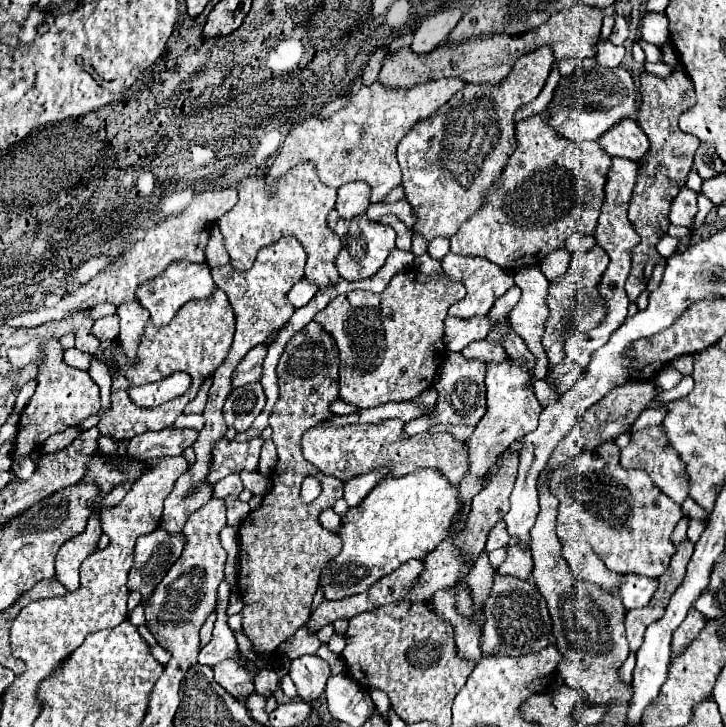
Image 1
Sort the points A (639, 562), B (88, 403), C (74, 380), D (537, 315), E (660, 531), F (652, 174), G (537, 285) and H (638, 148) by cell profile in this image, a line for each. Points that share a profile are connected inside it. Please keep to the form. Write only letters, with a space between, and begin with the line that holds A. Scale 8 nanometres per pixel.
A E
B C
D G
F
H

